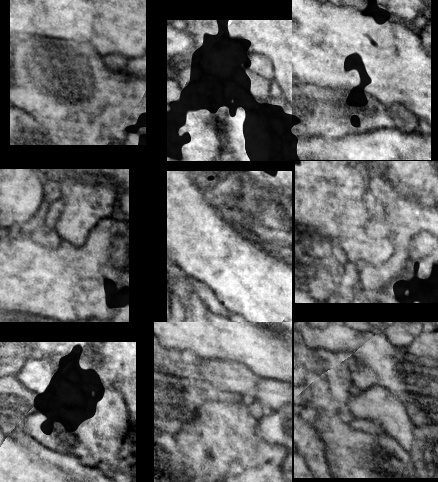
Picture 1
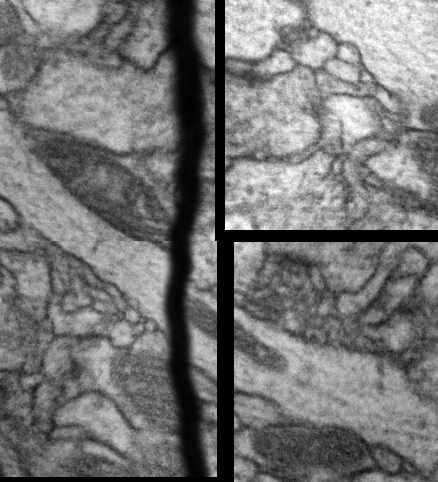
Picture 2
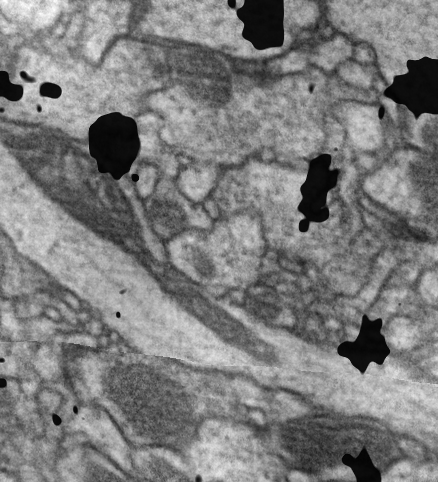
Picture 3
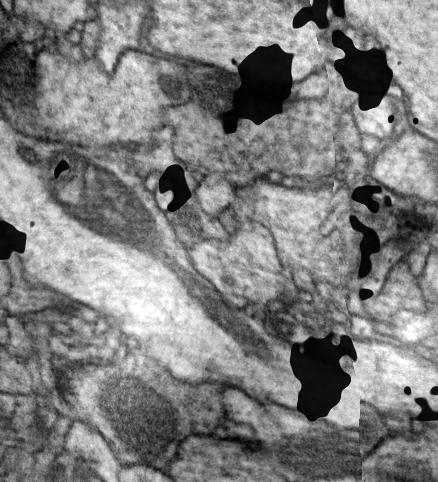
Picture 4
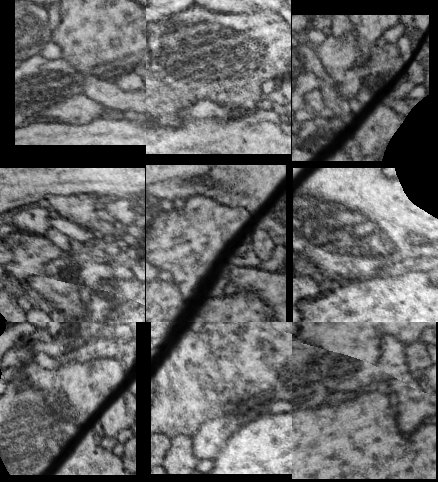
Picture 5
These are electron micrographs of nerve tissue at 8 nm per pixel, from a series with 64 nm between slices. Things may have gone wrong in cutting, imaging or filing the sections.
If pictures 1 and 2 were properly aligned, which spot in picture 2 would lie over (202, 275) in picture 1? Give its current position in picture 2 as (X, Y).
(78, 252)

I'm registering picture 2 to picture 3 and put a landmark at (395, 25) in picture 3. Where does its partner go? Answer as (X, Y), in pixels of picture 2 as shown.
(378, 24)

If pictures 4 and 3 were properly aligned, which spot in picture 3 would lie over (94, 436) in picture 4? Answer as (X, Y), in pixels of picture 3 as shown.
(103, 420)

